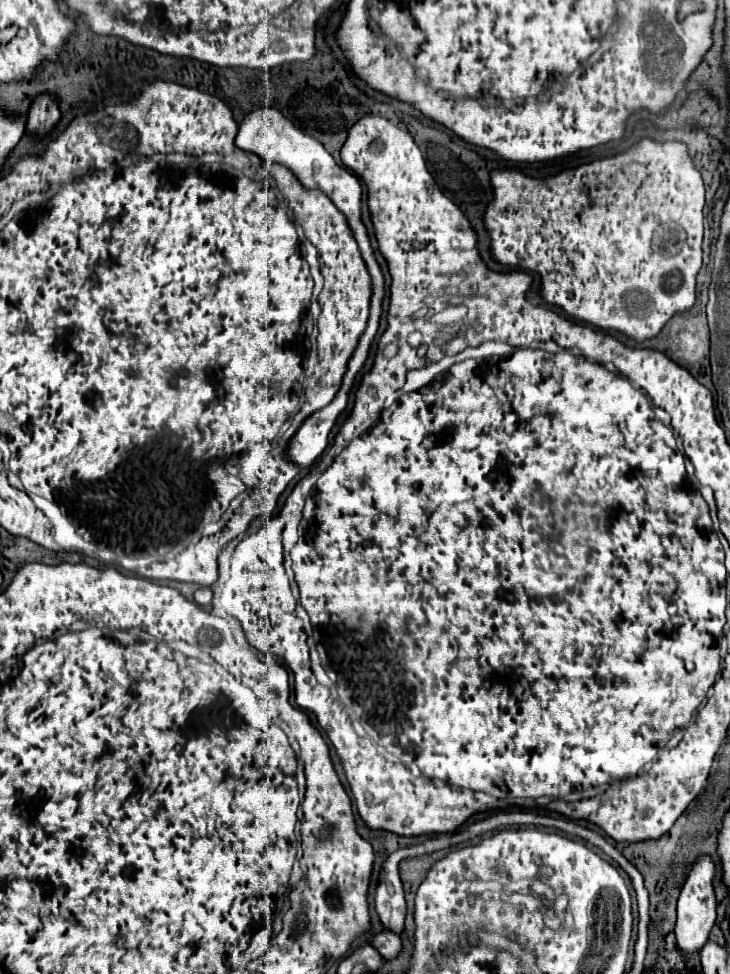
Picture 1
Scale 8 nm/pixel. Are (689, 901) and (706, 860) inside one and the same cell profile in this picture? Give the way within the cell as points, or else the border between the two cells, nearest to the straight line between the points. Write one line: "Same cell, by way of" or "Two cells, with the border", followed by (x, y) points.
Same cell, by way of (684, 893)

